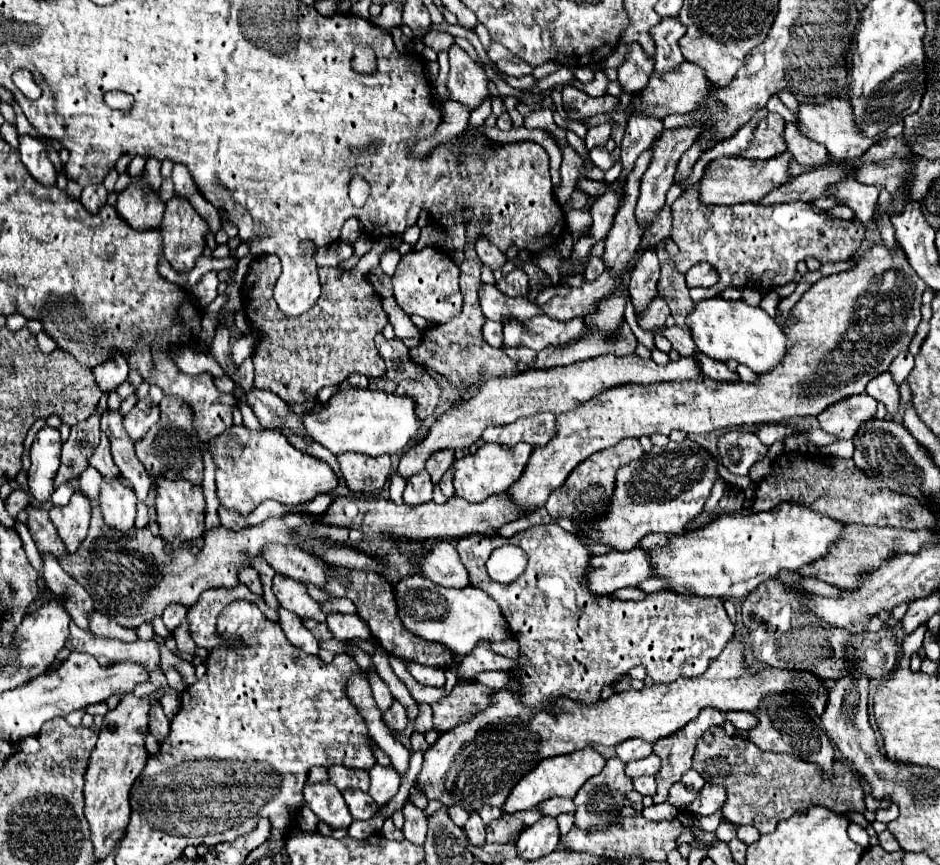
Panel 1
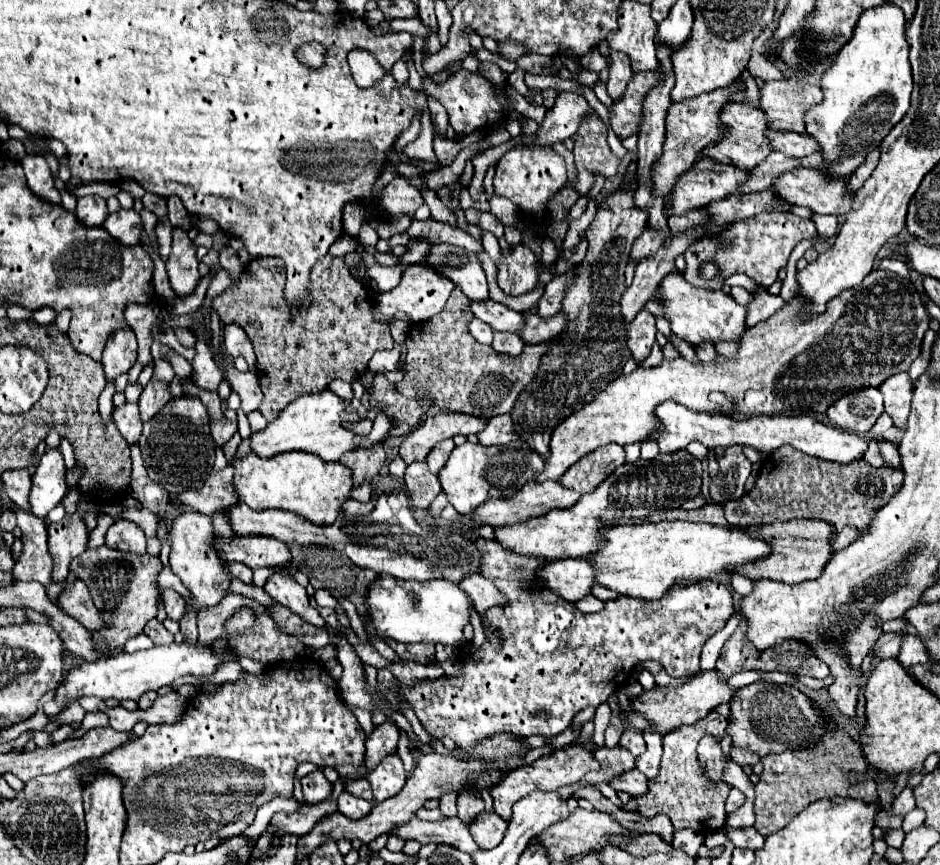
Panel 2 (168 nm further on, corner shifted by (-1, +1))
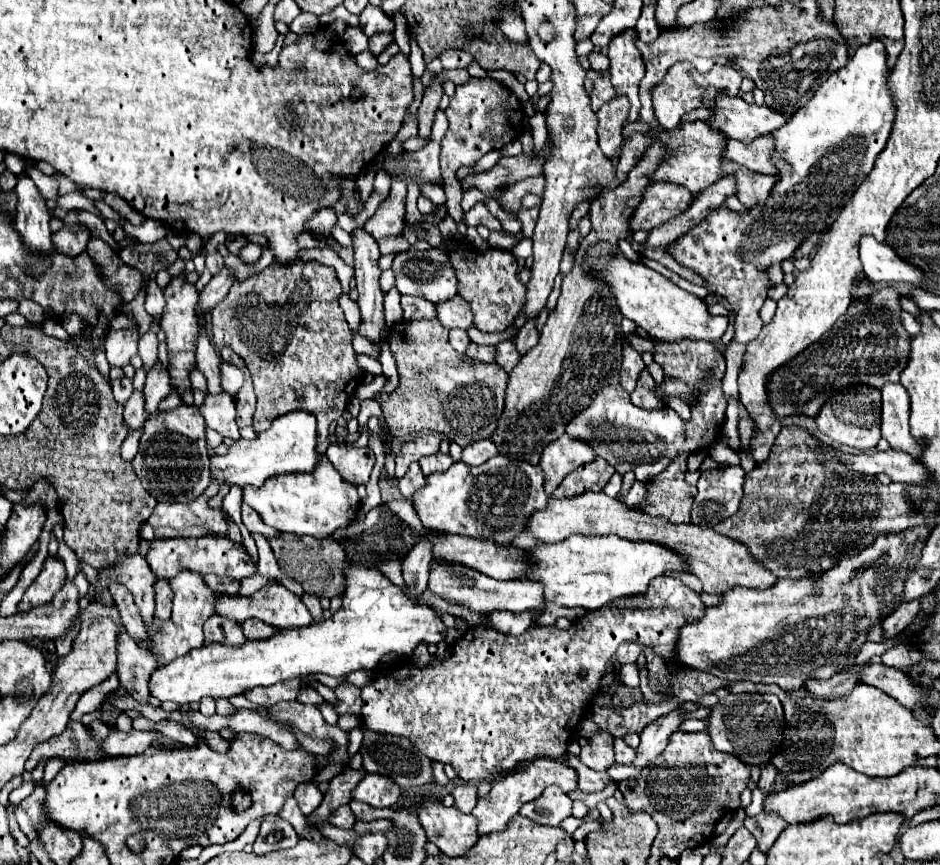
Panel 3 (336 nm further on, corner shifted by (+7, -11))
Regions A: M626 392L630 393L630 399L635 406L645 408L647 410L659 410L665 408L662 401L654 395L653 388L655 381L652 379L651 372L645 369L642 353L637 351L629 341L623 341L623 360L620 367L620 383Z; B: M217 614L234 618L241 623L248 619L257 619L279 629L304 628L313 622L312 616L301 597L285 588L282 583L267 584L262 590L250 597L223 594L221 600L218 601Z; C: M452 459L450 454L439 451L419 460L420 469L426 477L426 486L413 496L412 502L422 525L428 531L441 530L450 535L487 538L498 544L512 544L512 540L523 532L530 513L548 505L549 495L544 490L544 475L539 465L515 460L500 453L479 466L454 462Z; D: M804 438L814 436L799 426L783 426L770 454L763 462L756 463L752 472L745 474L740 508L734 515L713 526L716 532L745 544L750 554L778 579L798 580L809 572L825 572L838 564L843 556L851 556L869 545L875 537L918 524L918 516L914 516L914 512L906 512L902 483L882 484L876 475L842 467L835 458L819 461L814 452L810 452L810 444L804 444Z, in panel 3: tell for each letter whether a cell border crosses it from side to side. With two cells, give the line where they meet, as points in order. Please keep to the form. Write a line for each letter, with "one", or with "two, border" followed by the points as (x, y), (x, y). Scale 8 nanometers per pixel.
A: two, border (644, 369), (639, 373), (631, 393)
B: one
C: two, border (454, 462), (446, 469), (434, 471), (426, 477)
D: one

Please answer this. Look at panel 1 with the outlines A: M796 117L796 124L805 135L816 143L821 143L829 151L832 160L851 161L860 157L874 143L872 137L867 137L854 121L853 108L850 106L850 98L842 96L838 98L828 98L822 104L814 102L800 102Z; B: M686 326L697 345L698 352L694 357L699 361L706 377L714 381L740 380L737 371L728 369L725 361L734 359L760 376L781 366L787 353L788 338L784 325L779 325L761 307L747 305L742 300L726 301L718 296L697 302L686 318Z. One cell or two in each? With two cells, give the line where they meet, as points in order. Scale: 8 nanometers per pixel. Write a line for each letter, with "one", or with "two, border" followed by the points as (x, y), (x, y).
A: one
B: two, border (698, 352), (711, 357), (724, 362)

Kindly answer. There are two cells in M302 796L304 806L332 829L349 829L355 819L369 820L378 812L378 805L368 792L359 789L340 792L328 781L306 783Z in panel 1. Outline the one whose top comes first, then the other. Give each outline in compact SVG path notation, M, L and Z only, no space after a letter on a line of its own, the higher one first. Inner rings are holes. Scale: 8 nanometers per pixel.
M328 781L306 783L302 796L304 806L309 807L320 821L332 829L349 829L354 821L342 792Z
M348 789L342 792L342 795L353 820L369 820L377 814L378 805L374 804L374 799L368 792L359 789Z

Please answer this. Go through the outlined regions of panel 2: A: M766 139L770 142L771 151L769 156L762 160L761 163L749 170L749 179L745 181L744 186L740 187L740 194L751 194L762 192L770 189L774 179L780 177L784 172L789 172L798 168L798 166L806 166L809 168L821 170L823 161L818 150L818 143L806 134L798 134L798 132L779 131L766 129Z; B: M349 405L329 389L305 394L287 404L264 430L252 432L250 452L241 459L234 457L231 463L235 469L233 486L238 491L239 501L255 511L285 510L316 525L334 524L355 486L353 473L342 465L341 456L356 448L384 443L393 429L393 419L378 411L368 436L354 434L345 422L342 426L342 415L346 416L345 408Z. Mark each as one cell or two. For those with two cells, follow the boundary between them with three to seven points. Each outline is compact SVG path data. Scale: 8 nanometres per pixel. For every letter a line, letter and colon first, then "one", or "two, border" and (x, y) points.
A: two, border (771, 151), (777, 150), (784, 155), (794, 158), (802, 158), (817, 151)
B: two, border (250, 451), (264, 458), (285, 451), (303, 451), (313, 453), (325, 461), (339, 461)

